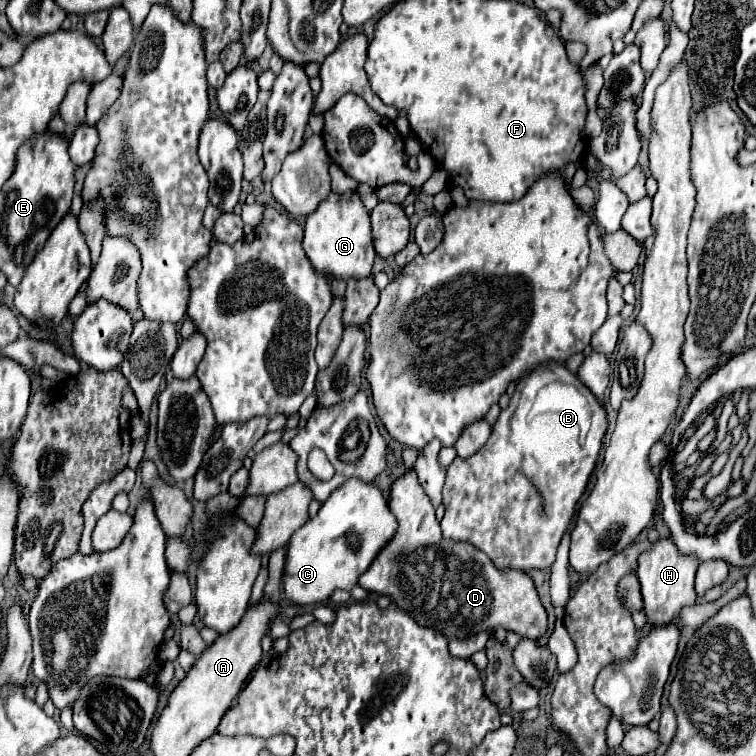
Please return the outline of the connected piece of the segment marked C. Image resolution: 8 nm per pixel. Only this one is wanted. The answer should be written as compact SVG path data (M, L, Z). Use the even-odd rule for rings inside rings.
M360 480L344 482L340 490L326 498L318 514L292 534L282 576L284 596L294 604L306 606L328 602L334 590L352 590L380 548L394 536L396 526L396 518L380 488Z

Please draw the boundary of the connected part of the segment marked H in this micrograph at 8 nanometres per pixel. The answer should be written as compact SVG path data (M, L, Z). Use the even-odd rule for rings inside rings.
M662 538L652 544L650 550L642 552L638 558L636 576L642 584L644 596L644 614L652 626L680 624L680 612L684 606L694 606L698 596L694 590L694 574L698 568L698 560L694 556L684 556L678 552L672 538Z

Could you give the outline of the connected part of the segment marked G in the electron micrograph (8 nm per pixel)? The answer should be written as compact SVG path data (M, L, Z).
M356 192L330 194L316 212L306 218L304 226L304 252L314 270L332 278L366 278L372 272L376 250L370 234L370 214Z

